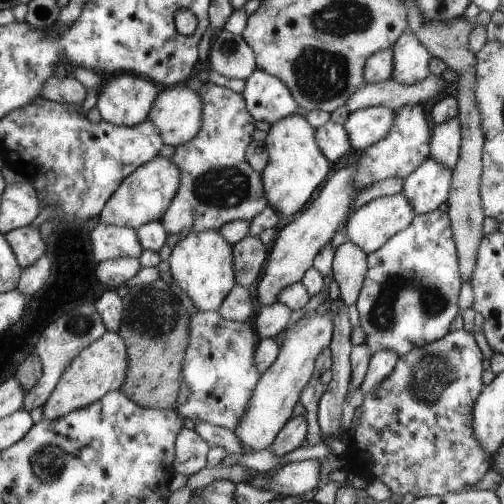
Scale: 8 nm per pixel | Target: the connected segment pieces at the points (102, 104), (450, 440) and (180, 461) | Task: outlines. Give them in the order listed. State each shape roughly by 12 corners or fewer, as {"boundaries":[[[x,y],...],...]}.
{"boundaries":[[[114,74],[96,106],[106,122],[136,126],[159,90],[148,78]],[[464,328],[399,356],[347,440],[416,498],[493,466],[472,430],[484,357]],[[184,426],[175,440],[175,474],[206,467],[209,446]]]}

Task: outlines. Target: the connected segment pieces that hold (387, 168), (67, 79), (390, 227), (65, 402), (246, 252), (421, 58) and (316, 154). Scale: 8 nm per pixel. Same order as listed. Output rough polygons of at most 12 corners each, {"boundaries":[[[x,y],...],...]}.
{"boundaries":[[[422,104],[396,110],[392,130],[362,149],[358,190],[405,179],[430,155]],[[73,75],[50,76],[41,96],[62,104],[82,104],[87,88]],[[401,191],[351,214],[350,242],[369,255],[410,226],[414,208]],[[106,331],[72,358],[43,404],[56,420],[120,389],[121,333]],[[259,236],[232,245],[236,285],[260,280],[269,252]],[[408,28],[394,42],[392,80],[418,84],[428,49]],[[300,111],[271,124],[268,204],[294,216],[333,166]]]}

